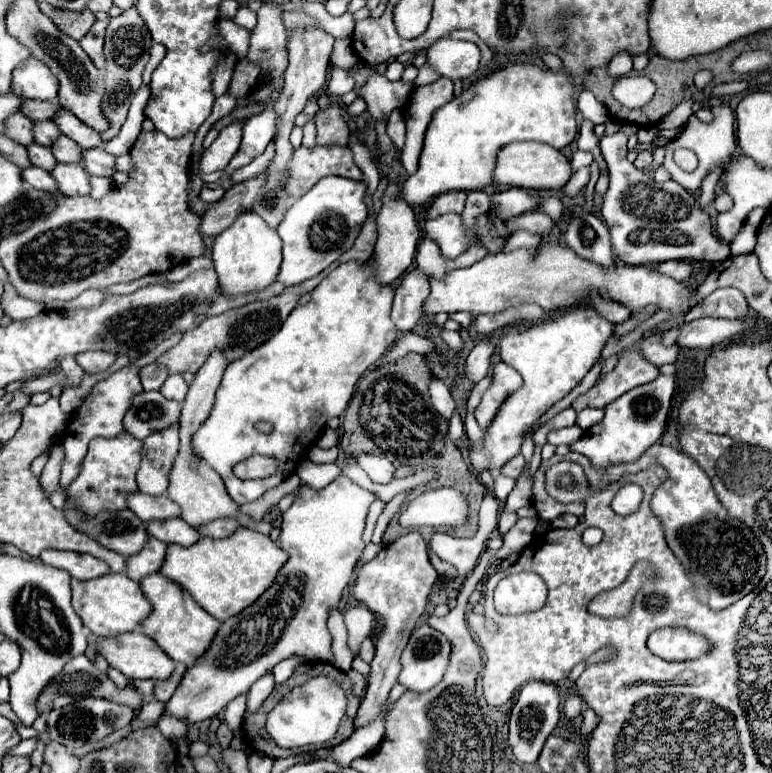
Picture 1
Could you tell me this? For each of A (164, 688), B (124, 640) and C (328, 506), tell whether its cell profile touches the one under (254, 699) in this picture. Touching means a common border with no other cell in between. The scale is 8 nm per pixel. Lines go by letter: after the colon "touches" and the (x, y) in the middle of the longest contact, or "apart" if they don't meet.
A: apart
B: apart
C: touches (257, 680)

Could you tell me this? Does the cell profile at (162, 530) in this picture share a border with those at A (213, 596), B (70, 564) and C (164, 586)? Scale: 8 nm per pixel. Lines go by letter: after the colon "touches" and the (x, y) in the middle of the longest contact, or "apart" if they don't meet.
A: touches (184, 545)
B: apart
C: apart

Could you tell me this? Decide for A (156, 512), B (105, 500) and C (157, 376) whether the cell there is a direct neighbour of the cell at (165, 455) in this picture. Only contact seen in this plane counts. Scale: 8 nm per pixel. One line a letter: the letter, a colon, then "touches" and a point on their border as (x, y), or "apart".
A: touches (149, 494)
B: touches (139, 466)
C: apart

